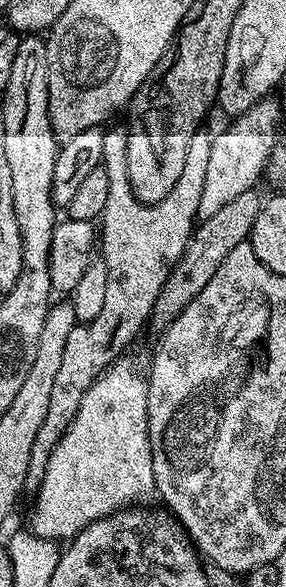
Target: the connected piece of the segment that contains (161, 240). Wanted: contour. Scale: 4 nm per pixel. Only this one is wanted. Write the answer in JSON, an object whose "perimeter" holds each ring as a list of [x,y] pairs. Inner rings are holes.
{"perimeter":[[[108,129],[102,143],[102,155],[104,156],[102,167],[106,171],[106,179],[110,179],[110,188],[106,198],[106,207],[98,218],[98,245],[104,253],[102,260],[106,263],[108,278],[106,279],[106,300],[102,303],[102,312],[96,315],[92,321],[77,323],[66,335],[66,347],[62,351],[62,363],[58,366],[58,375],[54,378],[54,388],[50,394],[50,407],[46,410],[46,419],[42,419],[42,427],[38,427],[38,435],[34,439],[34,447],[30,451],[30,467],[24,480],[24,488],[35,491],[40,488],[40,480],[44,478],[46,465],[54,447],[62,439],[62,435],[68,430],[68,425],[74,419],[86,391],[94,382],[113,365],[118,357],[125,352],[124,349],[140,333],[140,327],[149,324],[151,309],[167,277],[172,269],[178,264],[179,259],[186,251],[187,243],[194,230],[194,222],[198,218],[198,203],[201,202],[202,187],[205,186],[206,167],[209,166],[210,149],[213,134],[201,131],[190,139],[190,151],[186,151],[186,167],[182,167],[182,176],[178,183],[174,183],[174,191],[166,195],[153,205],[142,203],[134,195],[130,183],[130,171],[126,171],[126,143],[127,132],[116,129]]]}

